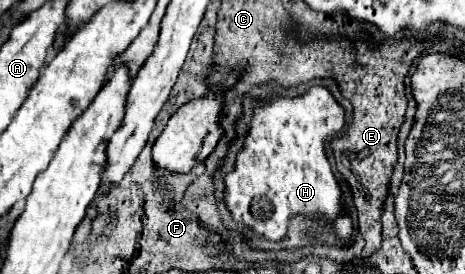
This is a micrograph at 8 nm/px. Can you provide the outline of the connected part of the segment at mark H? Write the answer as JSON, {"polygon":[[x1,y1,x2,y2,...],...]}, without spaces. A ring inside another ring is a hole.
{"polygon":[[314,86,310,88,308,94,298,96,294,100,274,98,270,104,258,106,256,118,252,120,250,136,246,138,246,148,237,155,234,171,224,178,223,201,228,206,228,210,232,212,232,218,240,224,254,228,258,234,262,234,268,240,280,240,286,234,286,224,290,216,320,214,334,222,334,230,338,238,346,244,352,238,354,228,352,228,352,220,342,216,342,204,340,204,342,192,330,170,330,164,324,152,324,140,328,136,338,134,342,126,344,126,344,110,336,104,332,94,324,86]]}

